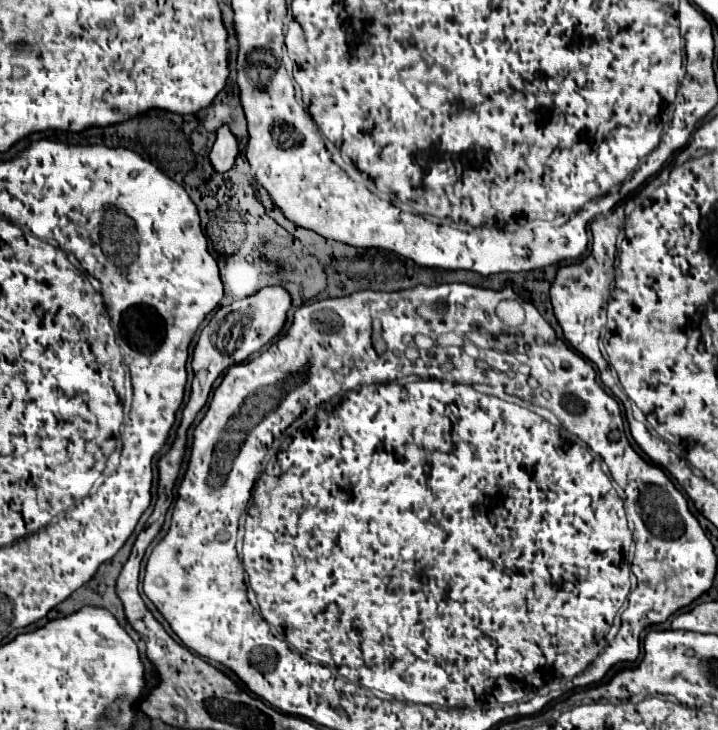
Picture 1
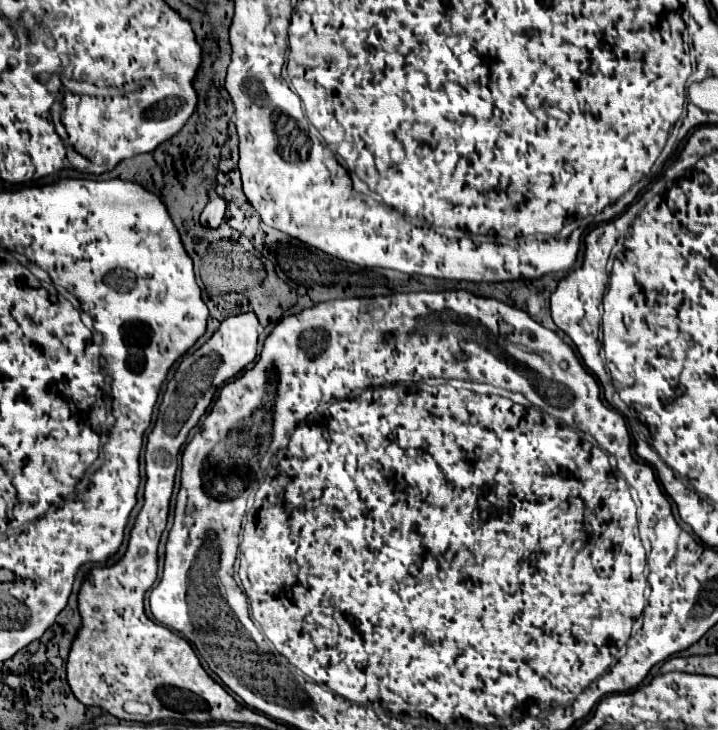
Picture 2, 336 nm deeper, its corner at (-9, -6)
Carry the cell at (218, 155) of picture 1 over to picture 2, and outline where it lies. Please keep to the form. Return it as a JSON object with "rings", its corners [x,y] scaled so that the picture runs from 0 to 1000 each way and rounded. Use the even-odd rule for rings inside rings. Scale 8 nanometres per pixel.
{"rings":[[[297,266],[280,293],[280,307],[288,312],[305,312],[305,307],[311,304],[311,293],[313,293],[313,274]]]}

